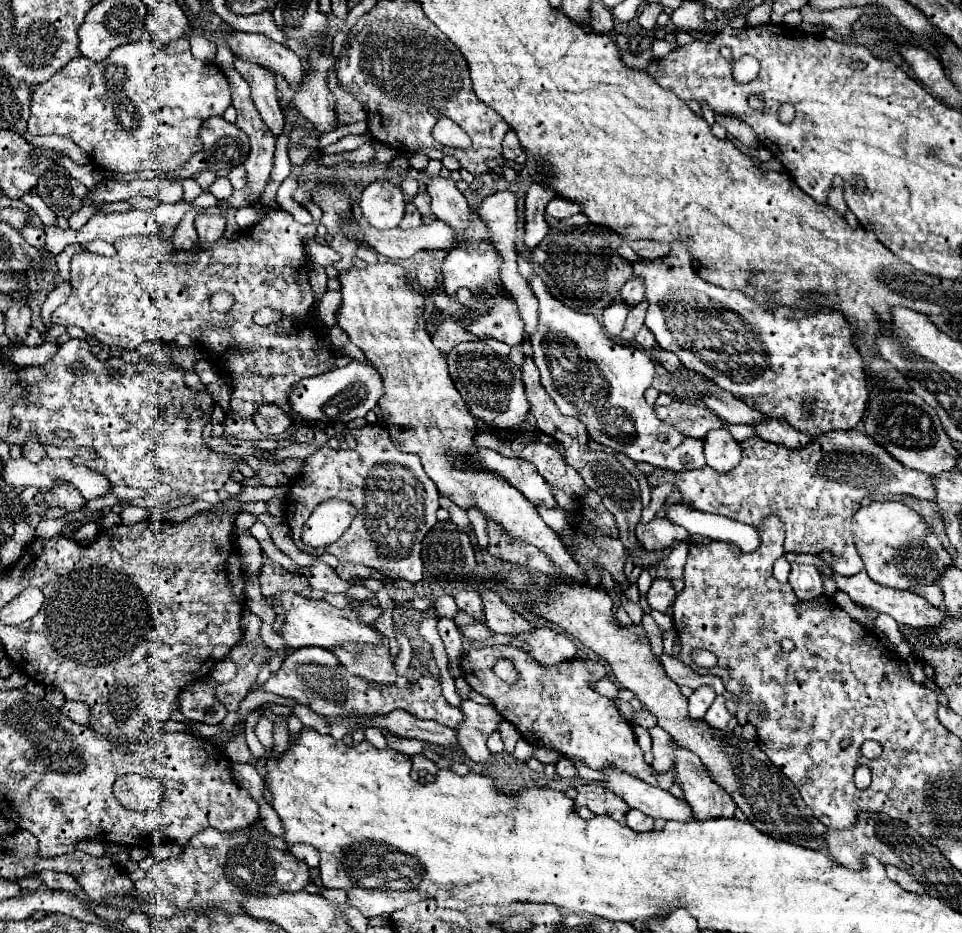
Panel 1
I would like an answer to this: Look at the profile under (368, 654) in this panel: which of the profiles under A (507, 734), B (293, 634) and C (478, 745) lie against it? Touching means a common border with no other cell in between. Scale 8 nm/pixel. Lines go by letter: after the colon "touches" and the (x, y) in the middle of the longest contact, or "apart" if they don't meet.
A: apart
B: touches (360, 644)
C: apart

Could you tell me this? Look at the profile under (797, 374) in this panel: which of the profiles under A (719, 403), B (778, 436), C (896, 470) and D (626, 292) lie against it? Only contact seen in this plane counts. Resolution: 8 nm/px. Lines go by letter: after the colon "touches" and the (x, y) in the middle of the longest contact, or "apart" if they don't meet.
A: touches (738, 398)
B: touches (790, 425)
C: touches (832, 431)
D: touches (643, 284)

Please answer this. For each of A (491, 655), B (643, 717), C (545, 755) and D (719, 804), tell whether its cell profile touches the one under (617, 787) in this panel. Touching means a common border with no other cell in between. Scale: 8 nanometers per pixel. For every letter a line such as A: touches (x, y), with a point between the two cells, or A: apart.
A: touches (635, 776)
B: apart
C: apart
D: touches (688, 807)

